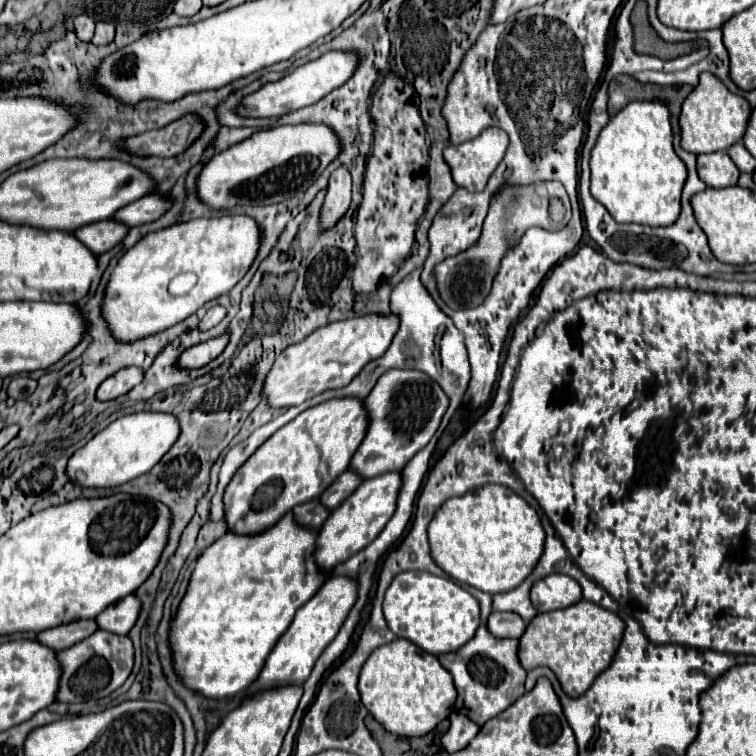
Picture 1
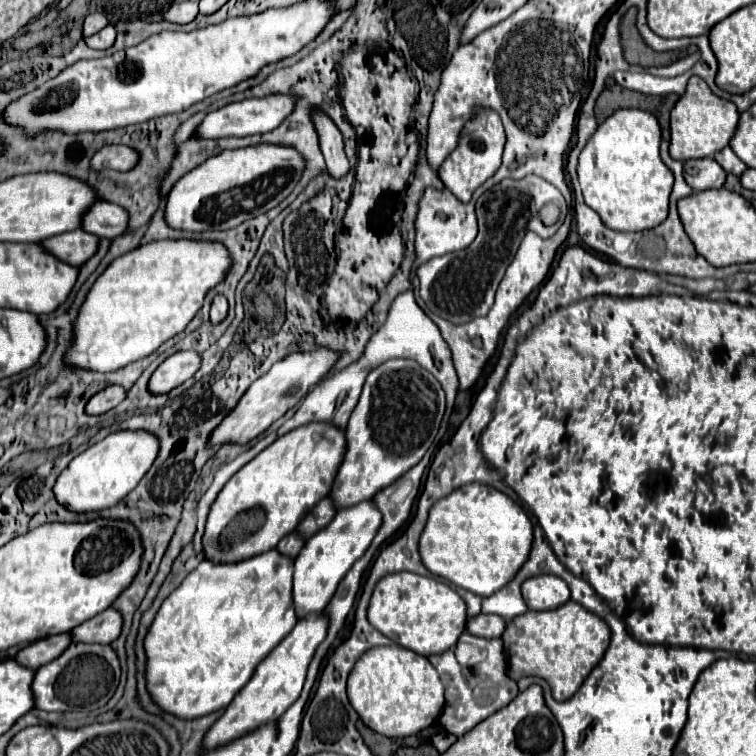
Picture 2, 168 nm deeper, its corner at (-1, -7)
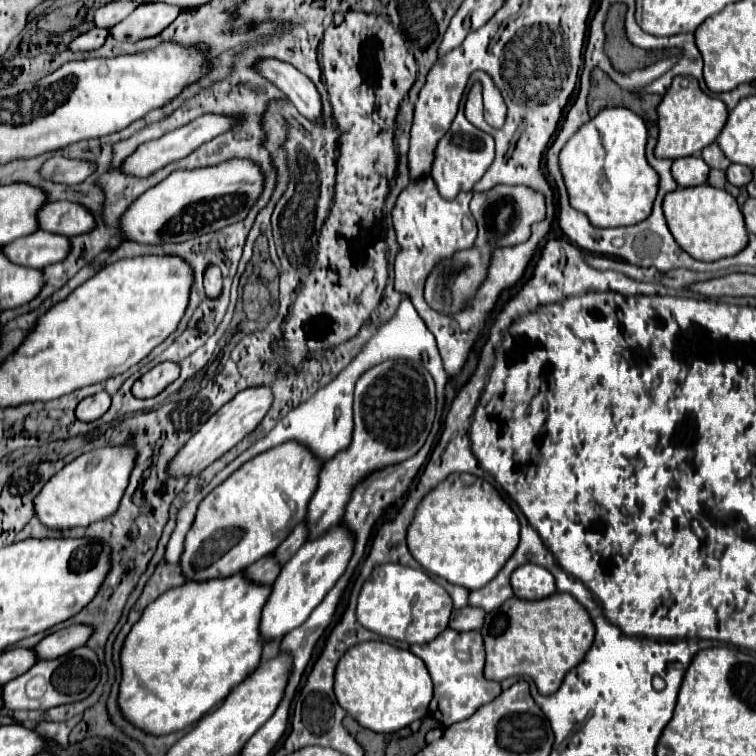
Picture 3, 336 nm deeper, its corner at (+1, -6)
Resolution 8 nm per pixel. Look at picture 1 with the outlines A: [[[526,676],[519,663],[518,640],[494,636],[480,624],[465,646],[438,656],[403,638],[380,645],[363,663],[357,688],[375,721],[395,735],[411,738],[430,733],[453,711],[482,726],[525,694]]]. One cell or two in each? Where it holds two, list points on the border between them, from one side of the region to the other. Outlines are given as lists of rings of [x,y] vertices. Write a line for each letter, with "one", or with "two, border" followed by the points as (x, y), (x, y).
A: two, border (437, 656), (438, 662), (449, 673), (456, 691), (456, 698), (452, 706), (453, 710)

